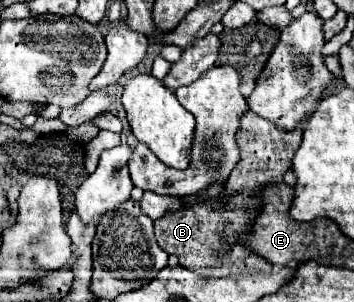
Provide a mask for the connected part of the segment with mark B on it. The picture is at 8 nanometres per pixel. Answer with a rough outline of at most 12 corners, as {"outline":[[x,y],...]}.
{"outline":[[241,116],[221,196],[155,220],[159,248],[205,278],[273,272],[241,236],[283,182],[303,126]]}

